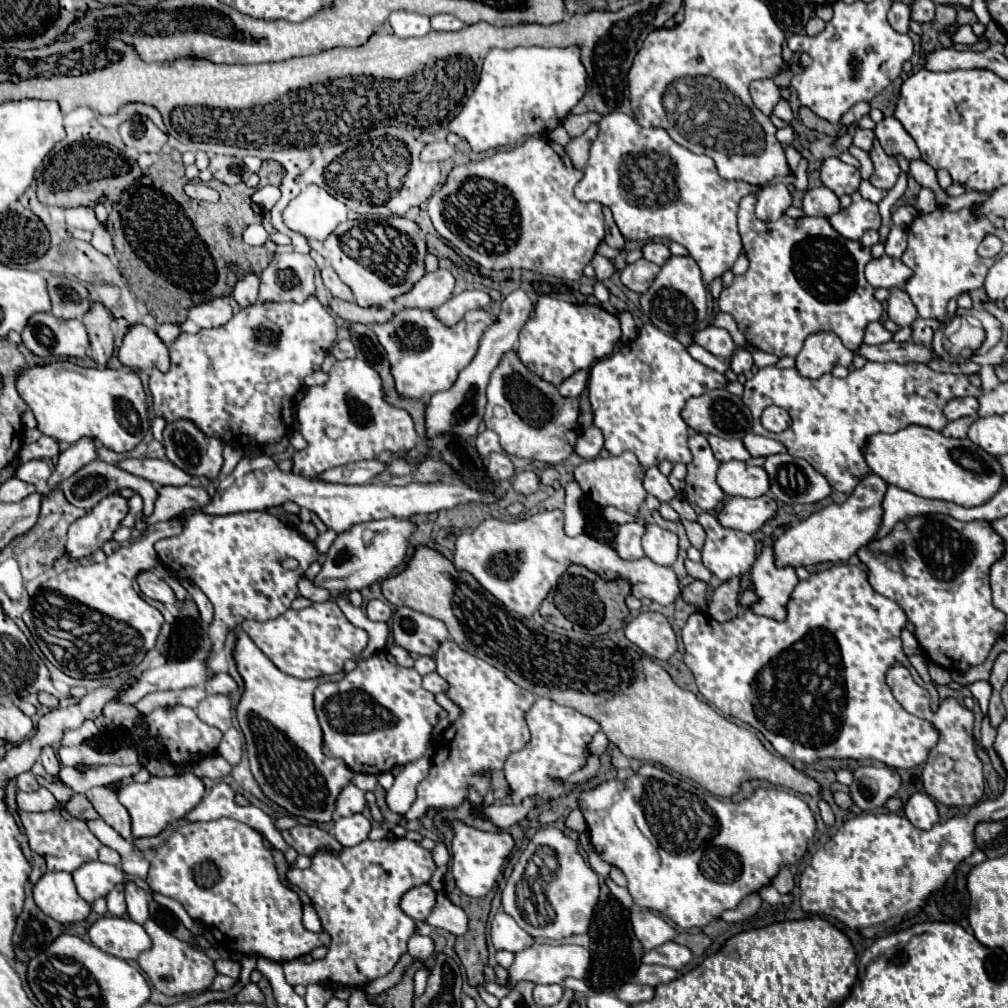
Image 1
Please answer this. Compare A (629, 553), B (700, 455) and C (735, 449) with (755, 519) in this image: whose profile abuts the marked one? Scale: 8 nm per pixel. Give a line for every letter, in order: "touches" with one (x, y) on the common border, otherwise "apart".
A: apart
B: touches (722, 504)
C: apart

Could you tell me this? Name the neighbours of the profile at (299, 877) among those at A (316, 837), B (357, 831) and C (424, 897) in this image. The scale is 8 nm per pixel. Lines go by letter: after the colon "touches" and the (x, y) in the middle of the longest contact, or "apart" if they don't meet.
A: touches (327, 849)
B: touches (356, 844)
C: touches (401, 899)

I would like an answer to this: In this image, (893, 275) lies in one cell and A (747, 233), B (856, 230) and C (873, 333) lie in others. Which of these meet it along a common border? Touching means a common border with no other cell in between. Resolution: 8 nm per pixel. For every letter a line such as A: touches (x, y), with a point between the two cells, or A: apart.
A: touches (864, 274)
B: apart
C: apart

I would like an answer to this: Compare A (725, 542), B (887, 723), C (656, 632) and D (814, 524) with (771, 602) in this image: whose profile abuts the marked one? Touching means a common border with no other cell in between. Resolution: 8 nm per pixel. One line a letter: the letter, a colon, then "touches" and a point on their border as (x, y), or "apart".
A: touches (752, 564)
B: touches (771, 616)
C: apart
D: touches (775, 561)

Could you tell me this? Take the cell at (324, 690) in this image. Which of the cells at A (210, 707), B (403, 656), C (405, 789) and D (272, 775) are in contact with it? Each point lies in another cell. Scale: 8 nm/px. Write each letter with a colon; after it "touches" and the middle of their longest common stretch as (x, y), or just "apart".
A: apart
B: touches (397, 661)
C: touches (419, 757)
D: touches (321, 727)

